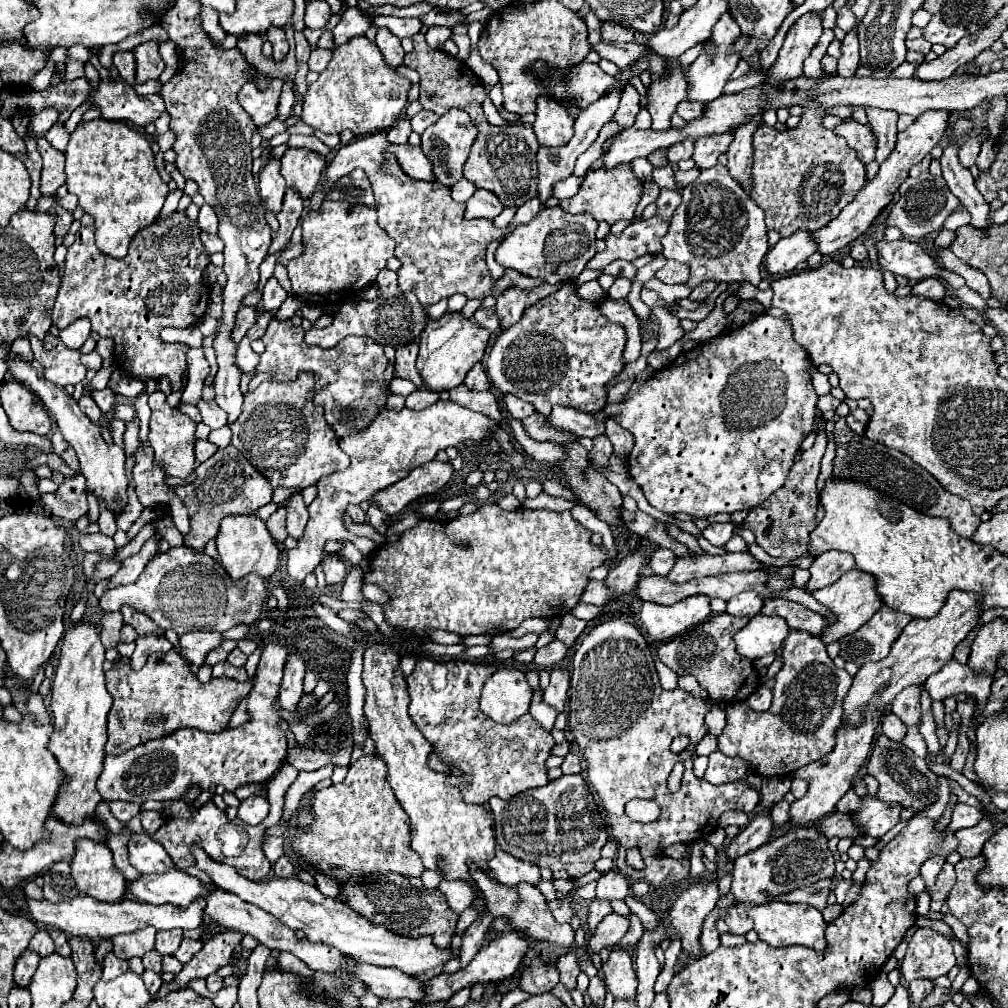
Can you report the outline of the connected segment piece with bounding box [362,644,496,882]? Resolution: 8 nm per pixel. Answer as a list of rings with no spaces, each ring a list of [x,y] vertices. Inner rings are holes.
[[[372,644],[364,654],[362,682],[366,688],[364,714],[368,718],[370,738],[374,740],[376,754],[388,766],[388,782],[396,794],[396,800],[410,818],[412,848],[420,854],[428,870],[440,868],[446,880],[470,880],[466,860],[474,860],[484,872],[488,870],[488,858],[492,858],[496,842],[492,830],[492,816],[484,806],[466,804],[458,786],[446,780],[428,766],[428,756],[434,746],[422,736],[412,718],[408,716],[408,686],[400,668],[398,652],[388,644]]]

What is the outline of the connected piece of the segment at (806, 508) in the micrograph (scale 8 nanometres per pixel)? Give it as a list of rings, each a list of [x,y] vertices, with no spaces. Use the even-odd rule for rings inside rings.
[[[820,430],[814,446],[798,456],[798,462],[792,466],[786,484],[776,490],[760,506],[752,508],[744,520],[744,526],[750,528],[756,536],[756,544],[762,546],[770,556],[796,560],[810,556],[810,532],[816,528],[816,510],[818,510],[818,488],[816,480],[820,474],[820,460],[826,450],[826,432]]]

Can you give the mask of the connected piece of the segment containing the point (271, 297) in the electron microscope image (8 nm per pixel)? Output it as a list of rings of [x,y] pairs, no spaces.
[[[270,278],[262,290],[262,300],[260,300],[260,306],[256,306],[258,314],[262,312],[270,312],[272,316],[278,312],[280,304],[288,298],[288,292],[278,284],[276,278]]]

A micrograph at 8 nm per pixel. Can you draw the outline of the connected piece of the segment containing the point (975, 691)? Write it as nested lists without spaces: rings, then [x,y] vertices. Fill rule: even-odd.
[[[950,660],[940,672],[932,674],[924,682],[924,688],[930,692],[932,700],[944,700],[948,696],[958,696],[962,692],[976,696],[978,706],[974,711],[966,734],[970,743],[977,744],[975,733],[976,718],[984,711],[986,700],[990,696],[992,682],[994,682],[994,676],[976,674],[968,664],[960,664],[956,660]]]

